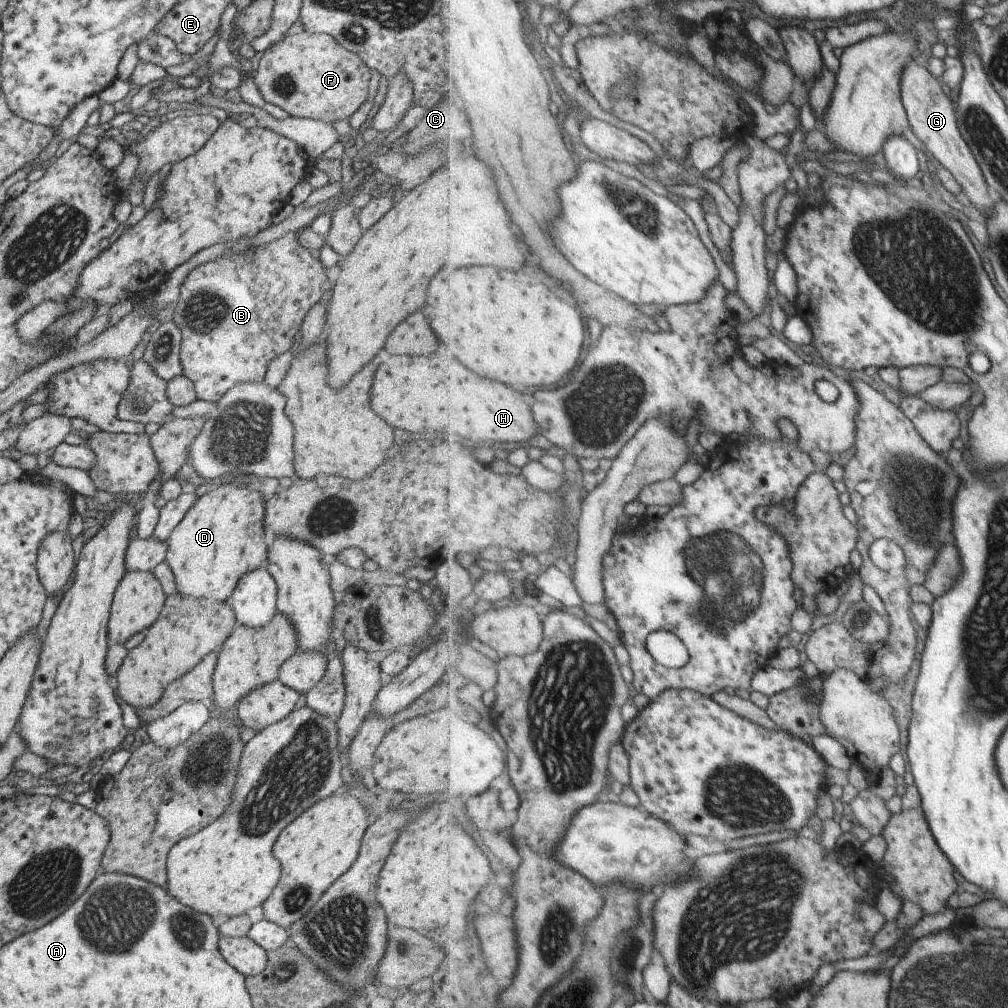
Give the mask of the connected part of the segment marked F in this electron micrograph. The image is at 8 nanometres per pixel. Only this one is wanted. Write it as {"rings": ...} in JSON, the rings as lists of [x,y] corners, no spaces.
{"rings":[[[325,33],[285,35],[254,61],[253,80],[261,98],[295,118],[317,119],[331,125],[345,120],[367,98],[370,70],[361,57],[348,51]]]}

